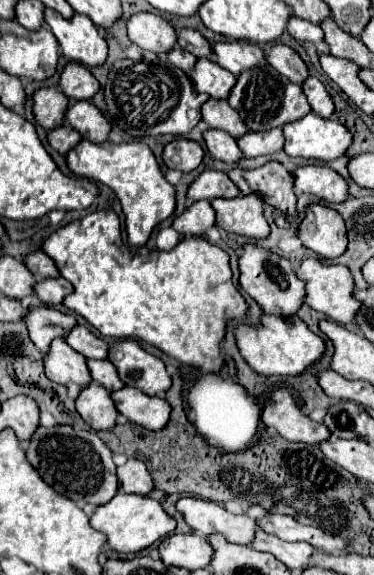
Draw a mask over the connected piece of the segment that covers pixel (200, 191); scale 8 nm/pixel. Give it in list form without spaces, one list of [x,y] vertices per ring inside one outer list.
[[[206,169],[202,171],[190,185],[186,191],[188,203],[194,203],[198,199],[216,199],[216,197],[238,197],[240,191],[238,187],[228,179],[228,175],[224,171],[214,171],[214,169]]]

